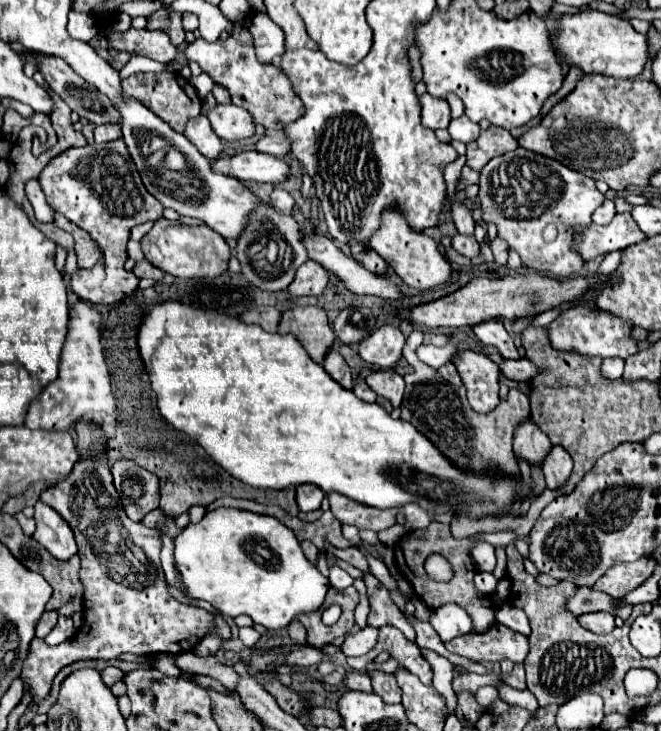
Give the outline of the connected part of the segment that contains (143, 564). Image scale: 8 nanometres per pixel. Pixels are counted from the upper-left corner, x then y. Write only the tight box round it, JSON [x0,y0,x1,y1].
[23,420,229,698]

